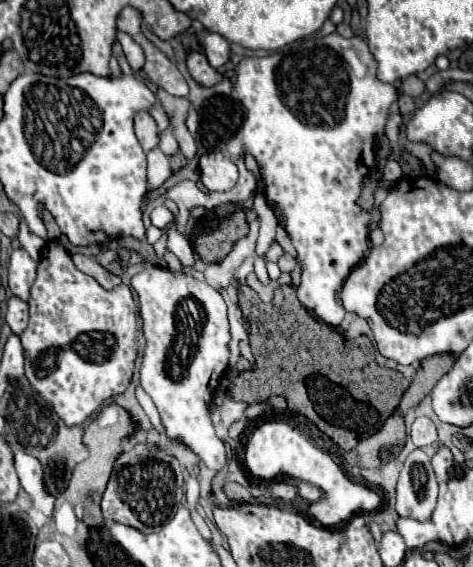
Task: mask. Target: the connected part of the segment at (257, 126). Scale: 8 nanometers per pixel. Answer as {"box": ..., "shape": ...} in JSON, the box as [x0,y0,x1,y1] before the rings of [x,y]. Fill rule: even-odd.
{"box":[226,33,398,327],"shape":[[[338,33],[320,39],[302,39],[266,57],[244,57],[236,71],[236,93],[248,115],[240,137],[236,143],[226,145],[226,153],[234,161],[250,153],[258,161],[266,197],[282,213],[282,225],[302,263],[302,281],[296,287],[296,297],[312,315],[338,327],[346,315],[338,299],[340,285],[344,285],[348,273],[364,259],[370,247],[370,213],[360,209],[356,199],[362,191],[362,179],[376,165],[374,141],[384,133],[388,109],[398,99],[398,89],[376,77],[376,63],[364,37],[344,39]]]}

